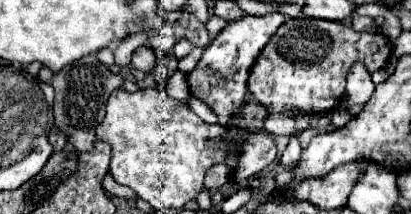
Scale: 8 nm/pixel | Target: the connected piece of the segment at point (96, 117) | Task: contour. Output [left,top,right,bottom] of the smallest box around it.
[40,56,124,152]

